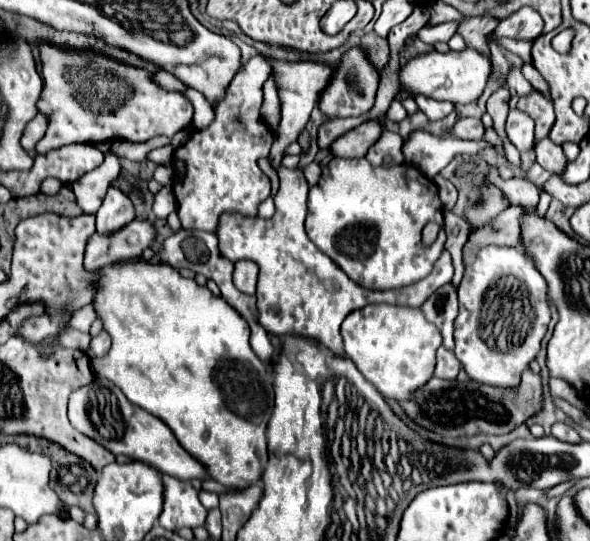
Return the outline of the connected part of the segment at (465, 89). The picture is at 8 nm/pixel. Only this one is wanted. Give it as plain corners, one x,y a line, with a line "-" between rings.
467,47
463,53
425,53
409,59
403,67
399,67
399,91
461,105
475,101
483,93
489,73
491,61
471,47

